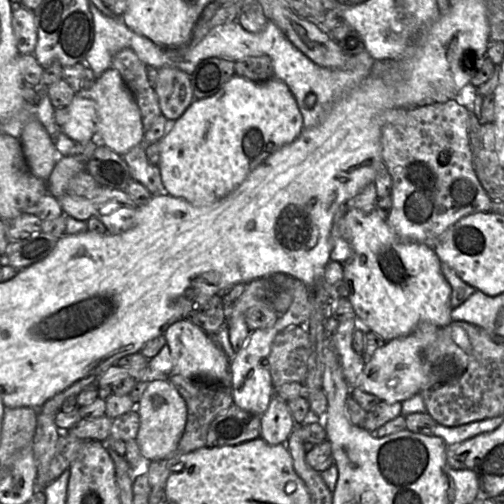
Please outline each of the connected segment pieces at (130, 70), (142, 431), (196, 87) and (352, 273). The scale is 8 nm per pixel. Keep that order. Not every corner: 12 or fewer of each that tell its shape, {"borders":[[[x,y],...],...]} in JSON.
{"borders":[[[132,49],[113,57],[140,109],[145,133],[162,115],[147,65]],[[169,380],[148,383],[136,410],[143,461],[171,457],[187,422]],[[202,61],[190,75],[194,100],[212,97],[234,61]],[[347,209],[343,281],[385,341],[453,322],[432,248]]]}

